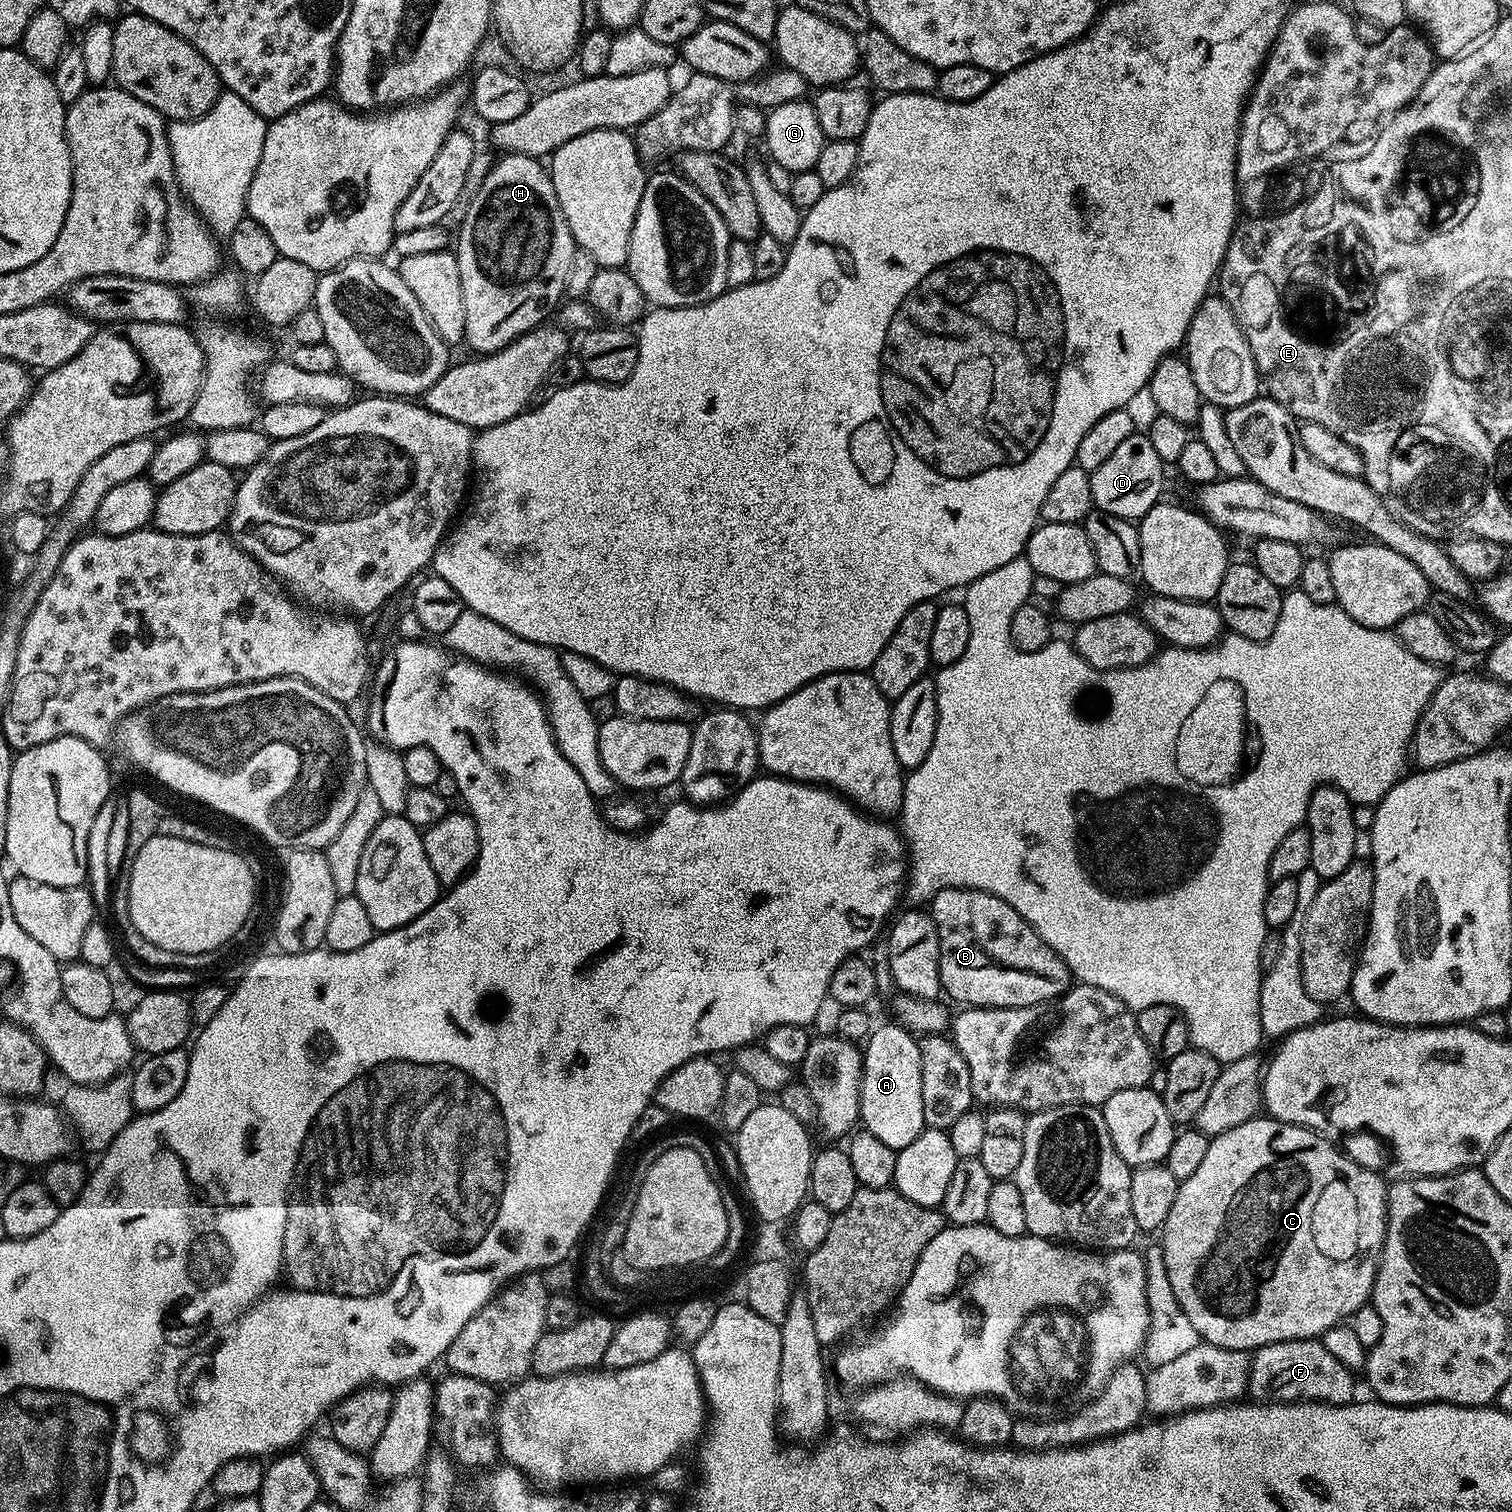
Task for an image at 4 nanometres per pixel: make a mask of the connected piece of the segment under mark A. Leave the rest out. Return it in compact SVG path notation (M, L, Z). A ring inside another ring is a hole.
M895 1022L887 1023L881 1028L880 1025L873 1027L872 1035L862 1048L864 1069L860 1079L859 1123L870 1134L874 1134L874 1138L886 1142L886 1146L899 1150L910 1146L910 1142L914 1142L914 1138L918 1138L918 1134L925 1129L922 1108L922 1058L917 1037Z

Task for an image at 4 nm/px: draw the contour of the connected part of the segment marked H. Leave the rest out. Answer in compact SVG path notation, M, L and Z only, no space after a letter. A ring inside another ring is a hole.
M504 154L495 161L486 180L479 187L478 194L475 194L473 202L470 203L470 210L459 221L460 237L455 237L454 251L458 262L458 274L462 278L462 302L466 302L466 334L464 335L467 347L473 348L473 353L487 354L498 352L505 348L510 342L514 342L520 336L524 336L531 328L539 328L545 323L548 315L557 311L561 303L560 296L565 295L566 273L570 262L576 253L576 239L570 234L570 226L562 214L562 206L558 206L558 198L554 194L554 182L549 169L544 168L539 159L534 156L517 156L515 154Z

